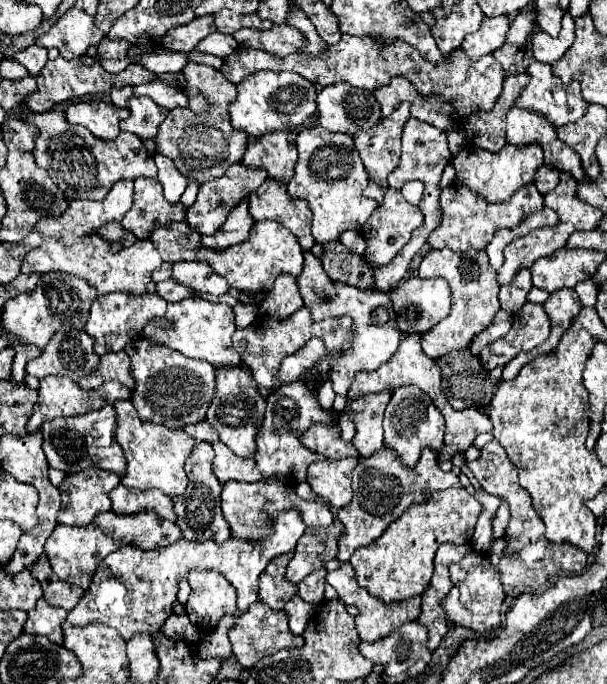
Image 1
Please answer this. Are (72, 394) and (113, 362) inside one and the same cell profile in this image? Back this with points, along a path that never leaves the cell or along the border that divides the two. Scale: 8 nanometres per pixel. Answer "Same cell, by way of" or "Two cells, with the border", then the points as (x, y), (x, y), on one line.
Two cells, with the border (78, 382), (82, 389), (92, 390), (97, 389), (109, 380), (116, 380), (128, 387), (131, 392)

